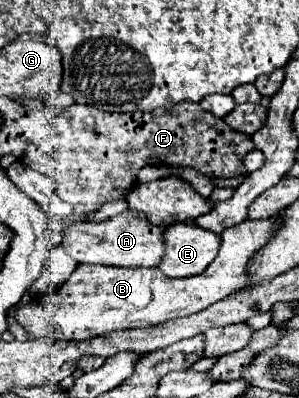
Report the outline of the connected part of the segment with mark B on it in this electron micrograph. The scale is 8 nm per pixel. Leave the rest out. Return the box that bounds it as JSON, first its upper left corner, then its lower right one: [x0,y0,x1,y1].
[16,217,280,341]

